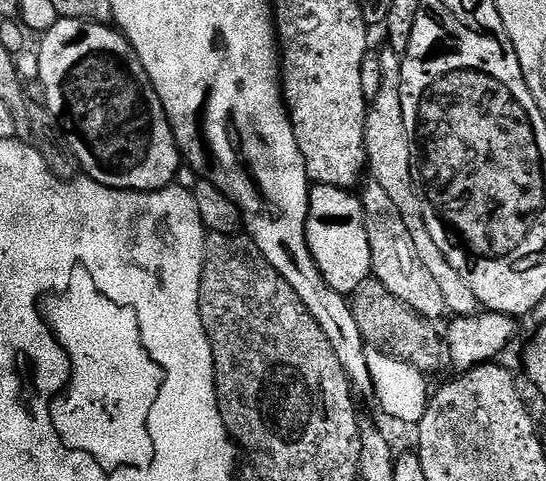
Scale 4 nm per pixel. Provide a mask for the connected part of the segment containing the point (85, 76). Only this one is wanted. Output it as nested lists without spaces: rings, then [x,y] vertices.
[[[59,18],[58,23],[41,36],[40,41],[42,41],[42,48],[38,47],[36,52],[40,61],[39,80],[48,89],[48,101],[45,108],[54,114],[58,126],[70,138],[70,148],[74,150],[74,156],[78,158],[81,170],[89,178],[95,179],[97,183],[103,183],[106,187],[115,187],[117,191],[161,191],[162,188],[171,186],[175,182],[180,166],[178,143],[174,139],[174,131],[170,128],[164,105],[144,69],[140,57],[134,51],[134,46],[126,40],[125,35],[105,23],[87,23],[84,19]]]

